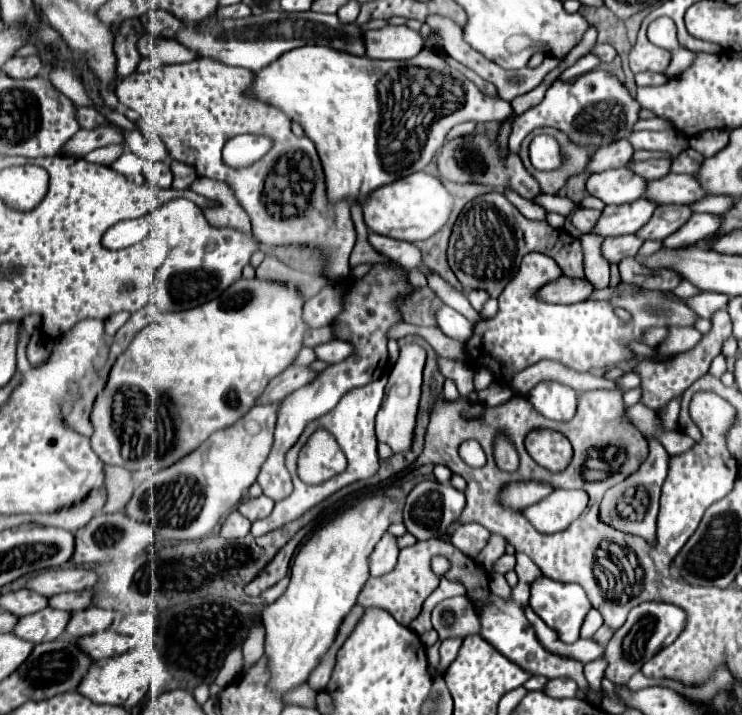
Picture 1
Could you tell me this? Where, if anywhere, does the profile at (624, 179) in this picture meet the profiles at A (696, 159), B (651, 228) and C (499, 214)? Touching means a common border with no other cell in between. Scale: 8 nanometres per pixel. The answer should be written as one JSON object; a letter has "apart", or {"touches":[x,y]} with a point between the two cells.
{"A":"apart","B":"apart","C":"apart"}

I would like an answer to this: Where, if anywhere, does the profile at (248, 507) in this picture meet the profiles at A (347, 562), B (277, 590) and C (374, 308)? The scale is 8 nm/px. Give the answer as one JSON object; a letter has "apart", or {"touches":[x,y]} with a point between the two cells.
{"A":"apart","B":"apart","C":{"touches":[269,497]}}

